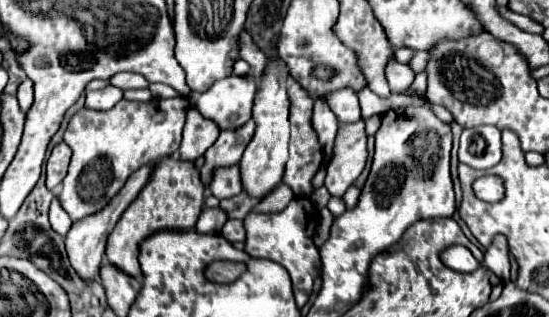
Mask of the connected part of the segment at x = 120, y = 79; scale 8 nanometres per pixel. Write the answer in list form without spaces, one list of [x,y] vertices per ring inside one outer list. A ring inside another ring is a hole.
[[[117,72],[111,76],[109,80],[113,86],[119,86],[121,90],[127,90],[127,88],[147,88],[149,82],[141,76],[141,74],[135,74],[135,72]]]

